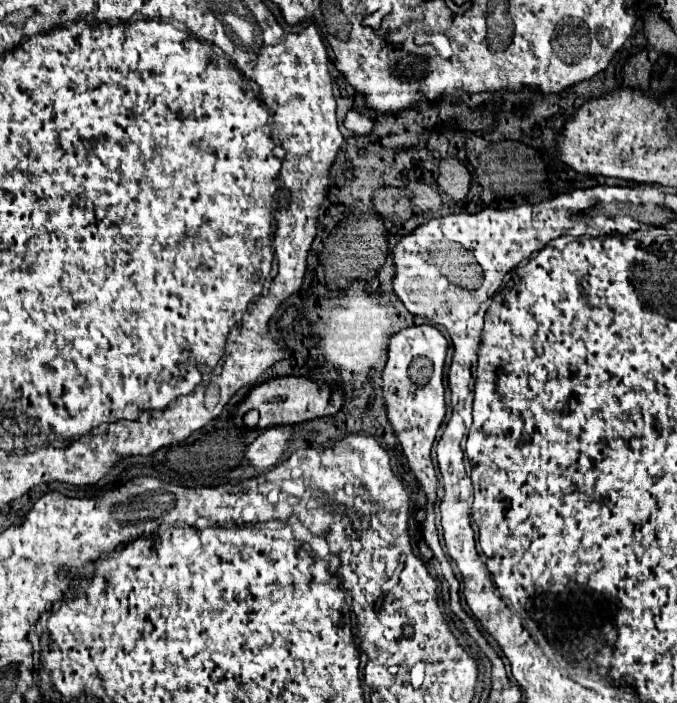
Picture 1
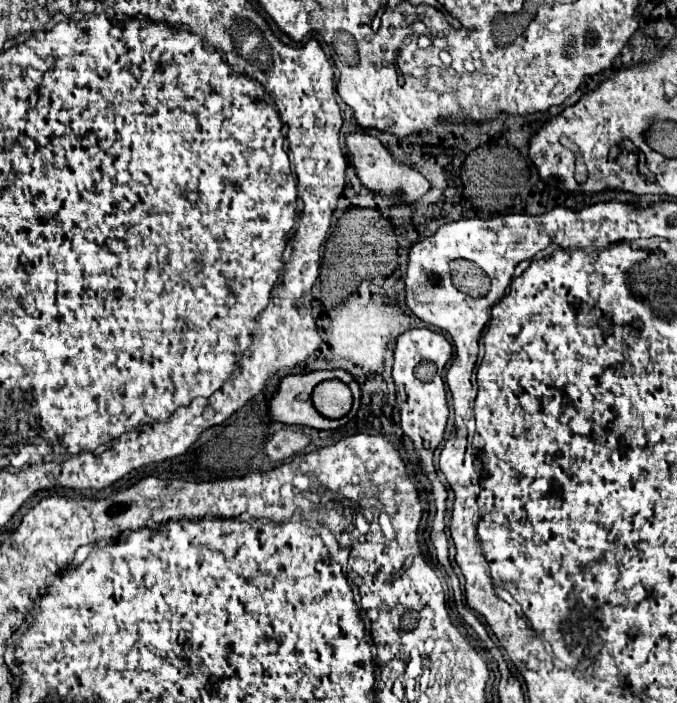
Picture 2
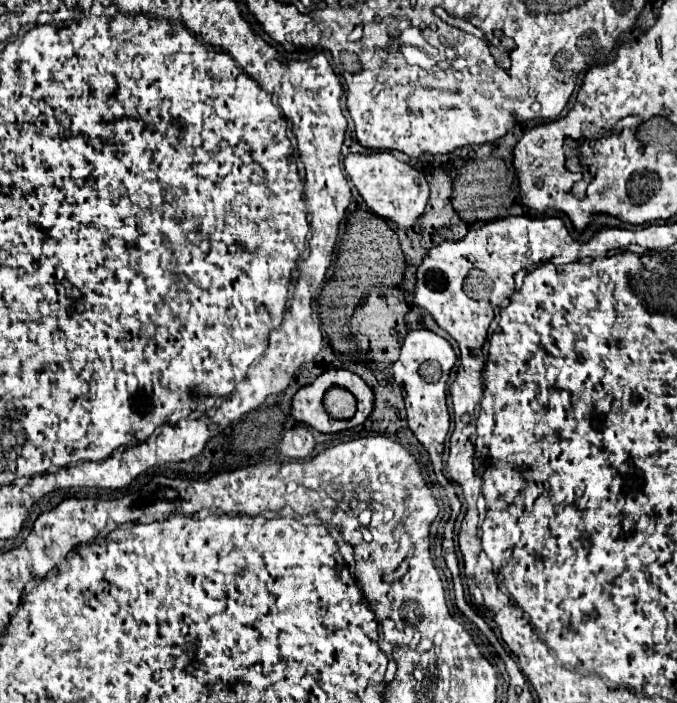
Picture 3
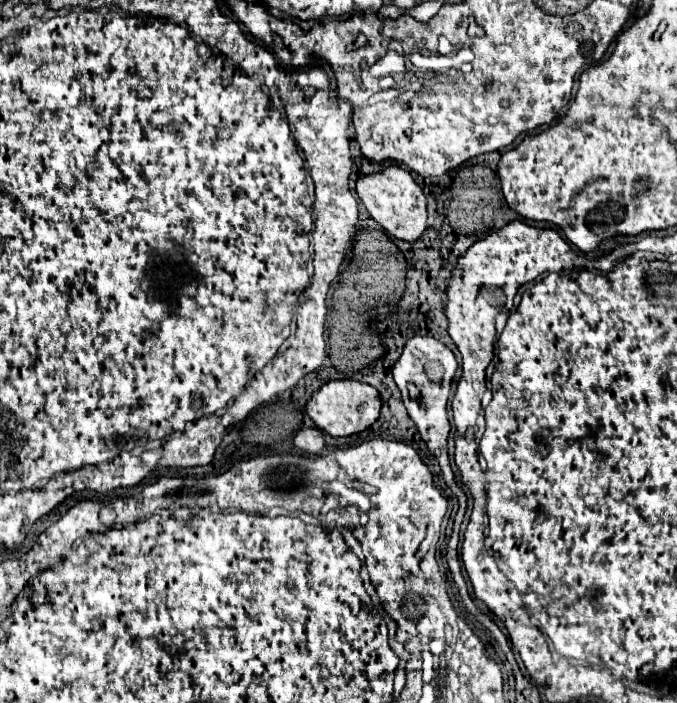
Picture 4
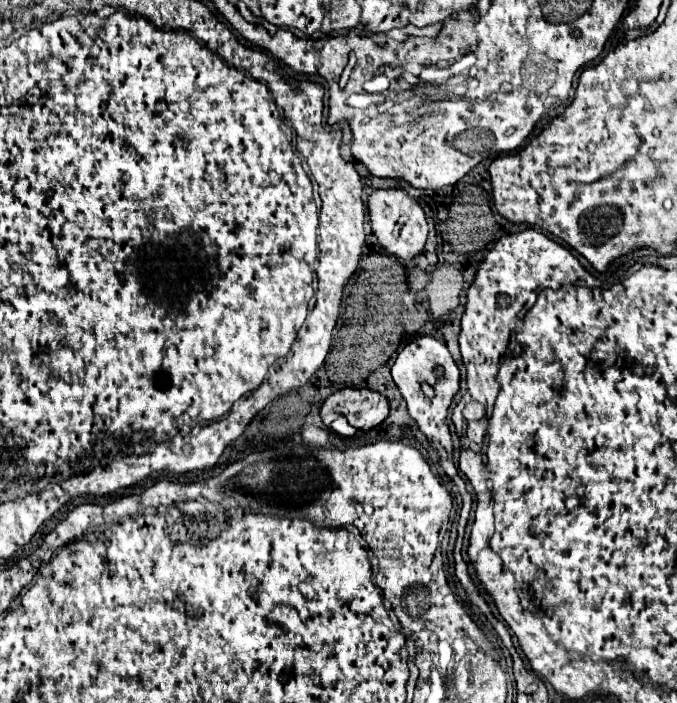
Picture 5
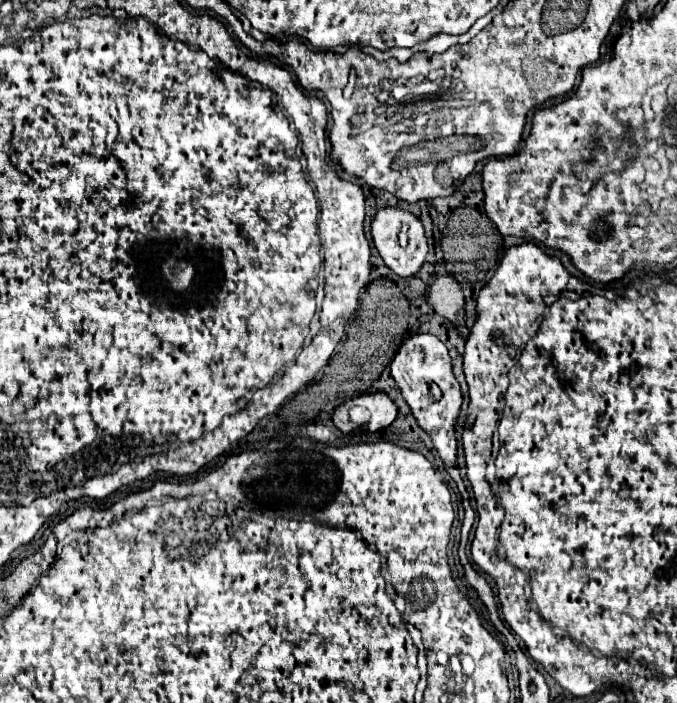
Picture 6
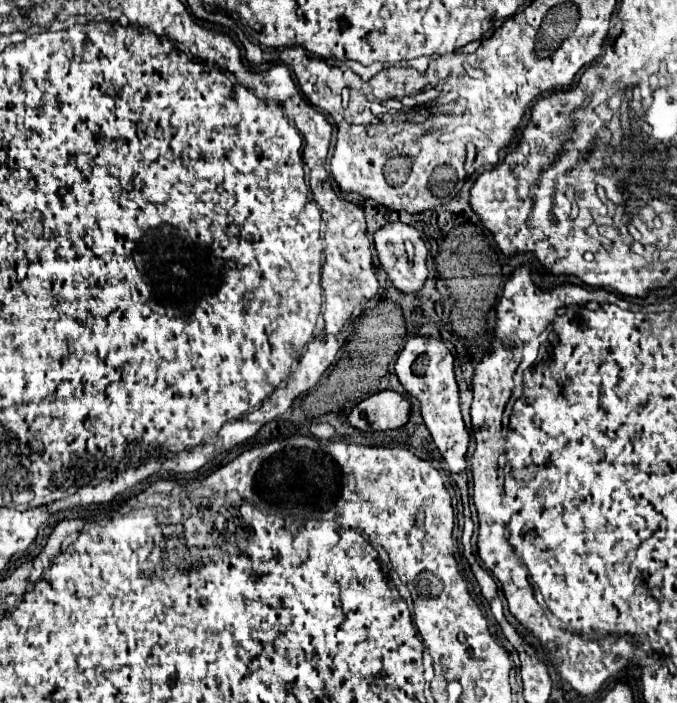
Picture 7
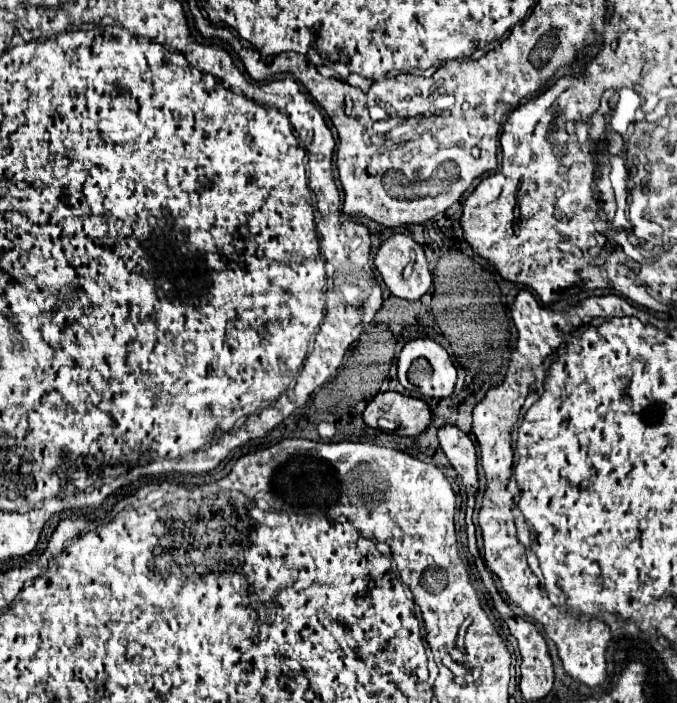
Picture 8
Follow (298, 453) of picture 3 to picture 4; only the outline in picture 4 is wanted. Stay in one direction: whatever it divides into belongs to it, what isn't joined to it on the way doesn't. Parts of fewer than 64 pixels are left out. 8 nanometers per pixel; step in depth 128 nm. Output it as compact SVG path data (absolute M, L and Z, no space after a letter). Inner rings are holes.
M302 428L296 436L294 436L294 446L300 452L306 452L310 456L316 456L322 452L324 448L324 432L320 428Z

